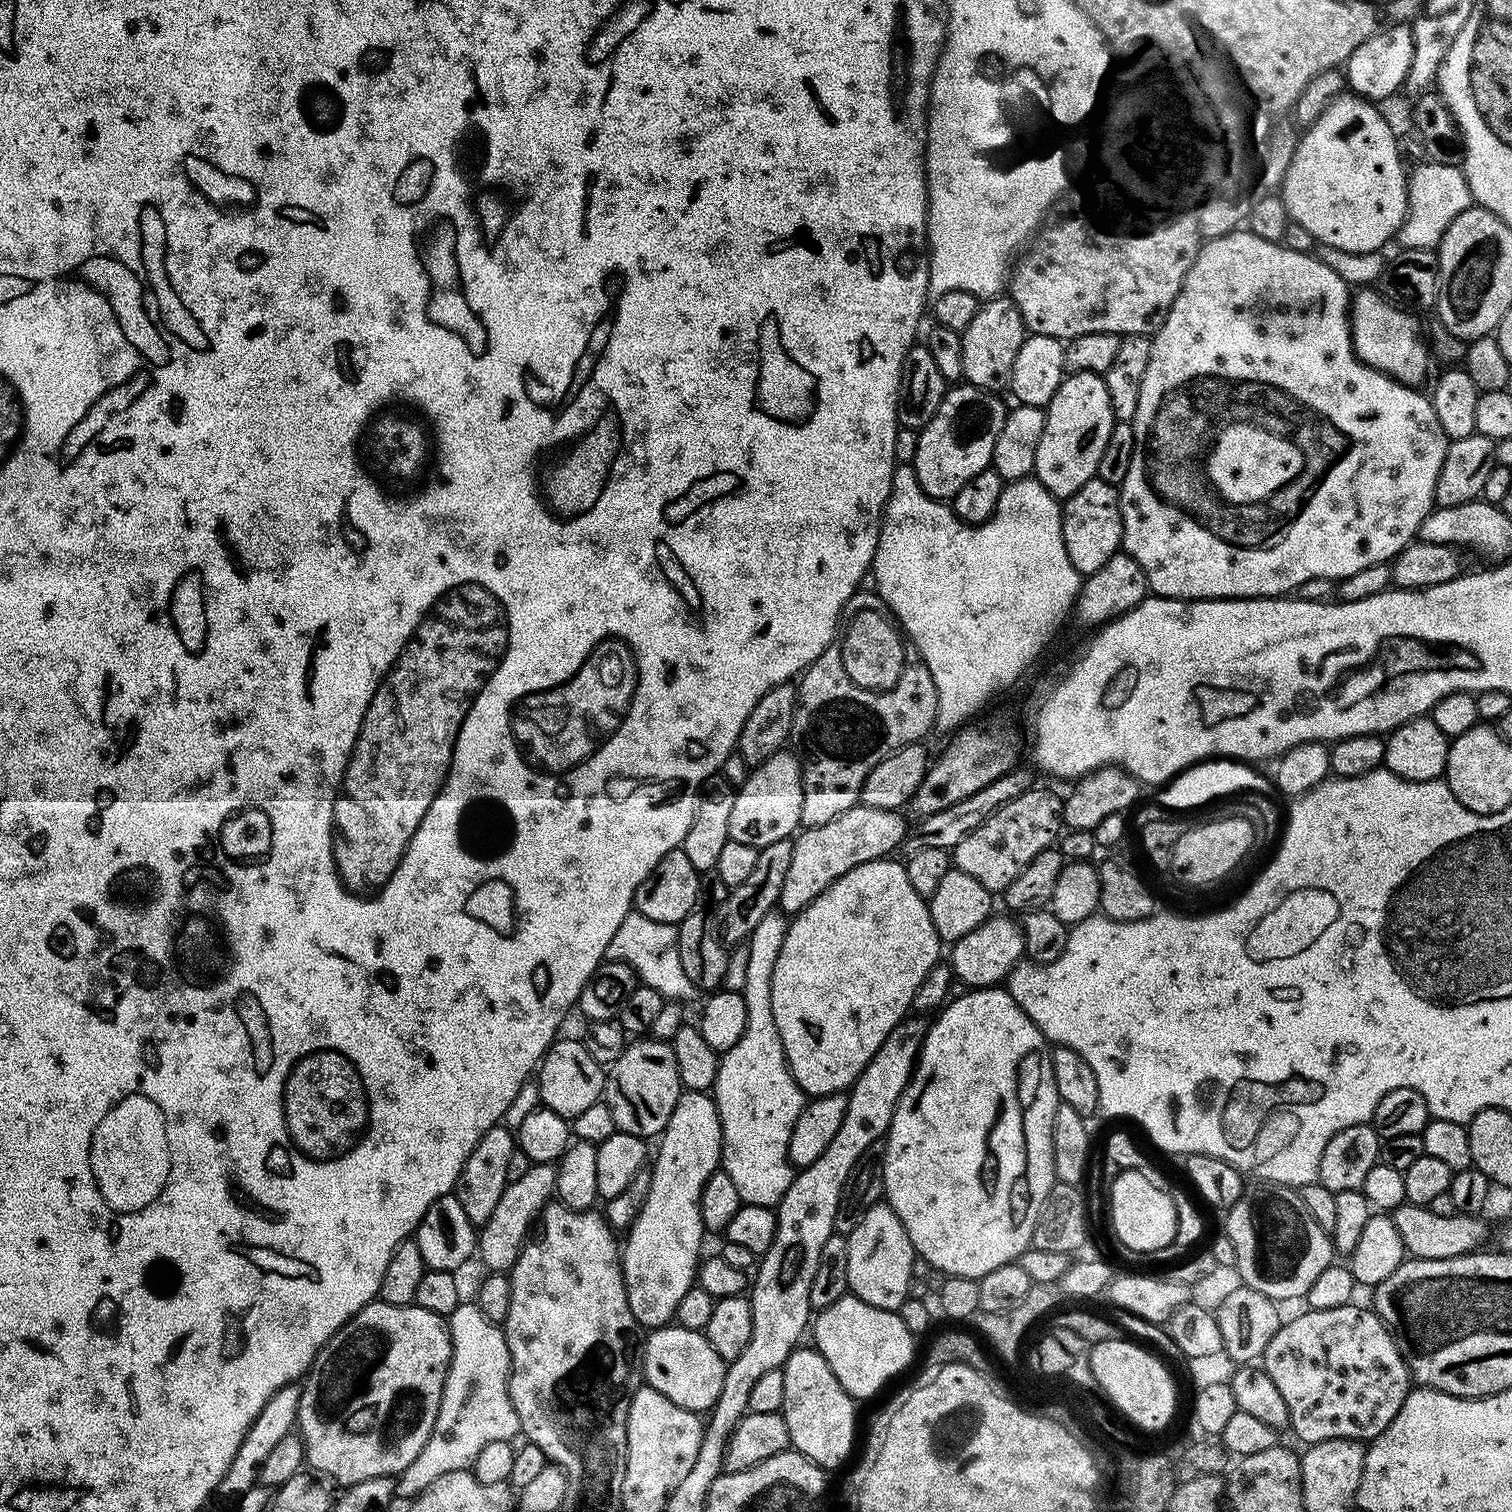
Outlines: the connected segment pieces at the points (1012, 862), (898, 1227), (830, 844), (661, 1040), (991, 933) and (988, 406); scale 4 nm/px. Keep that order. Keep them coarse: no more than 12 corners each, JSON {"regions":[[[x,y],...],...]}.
{"regions":[[[1034,786],[951,849],[1000,894],[1062,832],[1064,802]],[[887,1202],[847,1233],[848,1291],[899,1313],[918,1259]],[[859,803],[792,840],[779,911],[891,857],[904,814]],[[629,1031],[604,1073],[619,1131],[651,1141],[686,1089],[675,1039]],[[1011,915],[989,916],[951,945],[969,989],[1007,981],[1025,955]],[[967,382],[945,391],[911,462],[951,501],[989,468],[1006,415]]]}

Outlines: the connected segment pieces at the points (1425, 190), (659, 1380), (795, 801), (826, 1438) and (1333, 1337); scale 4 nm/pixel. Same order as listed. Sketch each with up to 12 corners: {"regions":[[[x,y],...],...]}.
{"regions":[[[1463,167],[1407,173],[1399,247],[1430,248],[1473,207]],[[704,1332],[657,1335],[647,1379],[711,1413],[729,1361]],[[778,751],[733,787],[731,839],[762,849],[801,827],[804,770]],[[815,1347],[783,1366],[788,1443],[833,1470],[856,1440],[853,1397]],[[1371,1307],[1304,1310],[1262,1357],[1304,1446],[1370,1442],[1409,1394]]]}

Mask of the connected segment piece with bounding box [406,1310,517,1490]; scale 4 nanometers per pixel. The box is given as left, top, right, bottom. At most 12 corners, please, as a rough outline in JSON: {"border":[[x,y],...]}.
{"border":[[446,1320],[434,1418],[406,1465],[417,1490],[517,1435],[499,1331]]}

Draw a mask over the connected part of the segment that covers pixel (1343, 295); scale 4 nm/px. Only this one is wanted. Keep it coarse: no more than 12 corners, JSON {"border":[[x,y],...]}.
{"border":[[1201,243],[1122,548],[1168,600],[1388,564],[1450,441],[1350,285]]}

